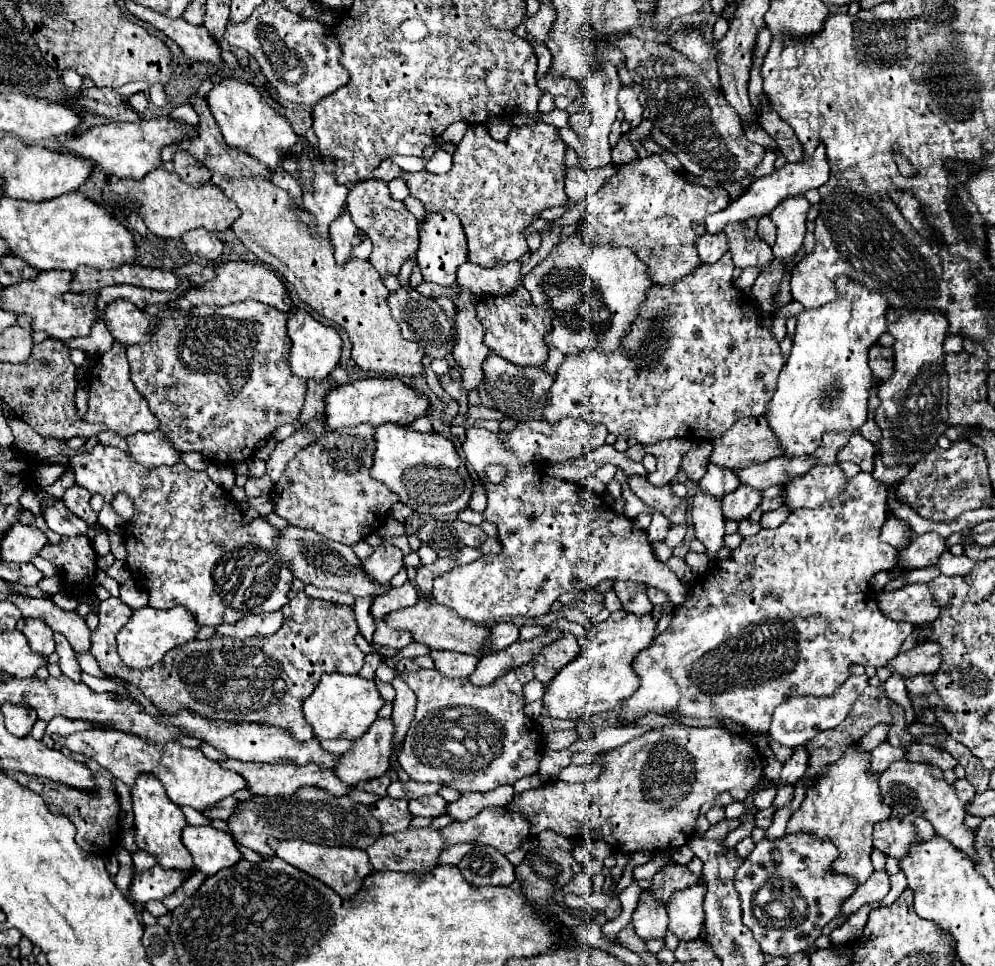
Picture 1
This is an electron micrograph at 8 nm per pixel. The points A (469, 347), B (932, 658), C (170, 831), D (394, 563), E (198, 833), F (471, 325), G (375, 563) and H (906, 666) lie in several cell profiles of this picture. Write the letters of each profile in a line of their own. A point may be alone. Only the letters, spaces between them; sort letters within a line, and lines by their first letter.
A F
B H
C
D G
E

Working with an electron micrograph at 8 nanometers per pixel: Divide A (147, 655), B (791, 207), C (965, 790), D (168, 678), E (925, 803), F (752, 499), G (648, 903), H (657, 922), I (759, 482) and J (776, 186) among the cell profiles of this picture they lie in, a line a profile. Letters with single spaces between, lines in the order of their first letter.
A
B
C
D
E
F
G H
I
J

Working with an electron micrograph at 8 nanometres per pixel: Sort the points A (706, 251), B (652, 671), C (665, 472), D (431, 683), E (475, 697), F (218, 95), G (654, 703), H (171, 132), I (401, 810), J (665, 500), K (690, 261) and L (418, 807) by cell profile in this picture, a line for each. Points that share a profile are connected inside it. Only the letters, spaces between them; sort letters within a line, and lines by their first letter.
A
B G
C
D E
F
H
I
J
K
L

